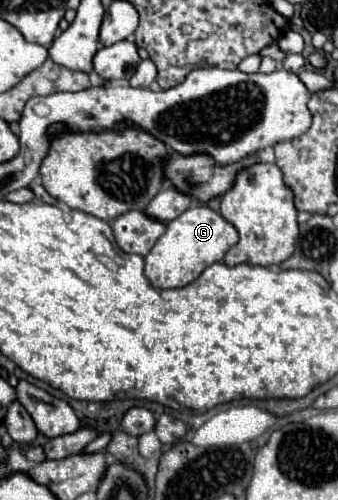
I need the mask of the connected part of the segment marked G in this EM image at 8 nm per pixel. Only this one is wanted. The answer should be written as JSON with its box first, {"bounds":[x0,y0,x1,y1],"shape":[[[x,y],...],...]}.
{"bounds":[145,206,239,288],"shape":[[[195,206],[185,210],[181,216],[167,224],[165,234],[155,242],[151,252],[145,256],[145,276],[157,288],[181,288],[193,282],[205,266],[221,262],[231,246],[235,246],[239,234],[231,222],[209,206]]]}

